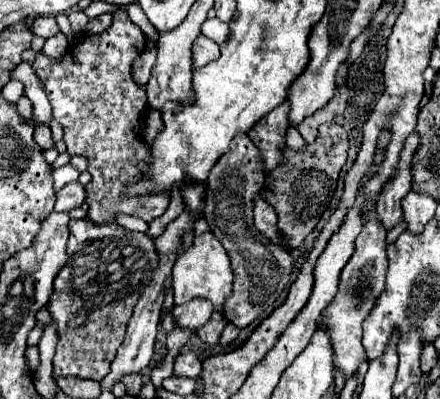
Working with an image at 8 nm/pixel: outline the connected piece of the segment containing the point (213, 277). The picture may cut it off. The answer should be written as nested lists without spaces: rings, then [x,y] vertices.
[[[209,231],[203,235],[195,235],[191,247],[185,249],[183,253],[179,253],[179,257],[173,265],[175,305],[191,301],[193,297],[205,297],[213,303],[215,311],[221,311],[225,297],[229,297],[229,293],[231,293],[231,285],[233,285],[233,273],[231,273],[229,257],[227,257],[221,241],[217,241],[217,237],[213,237],[213,233],[209,233]]]

